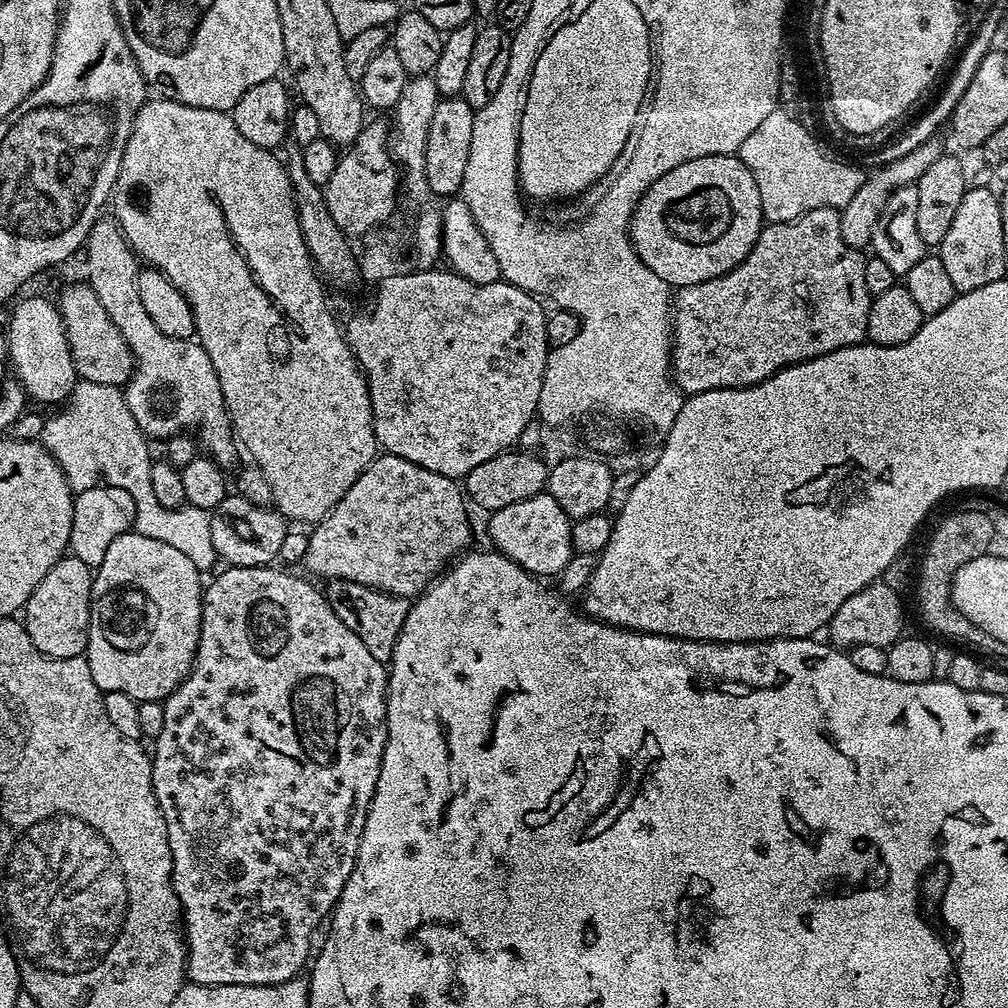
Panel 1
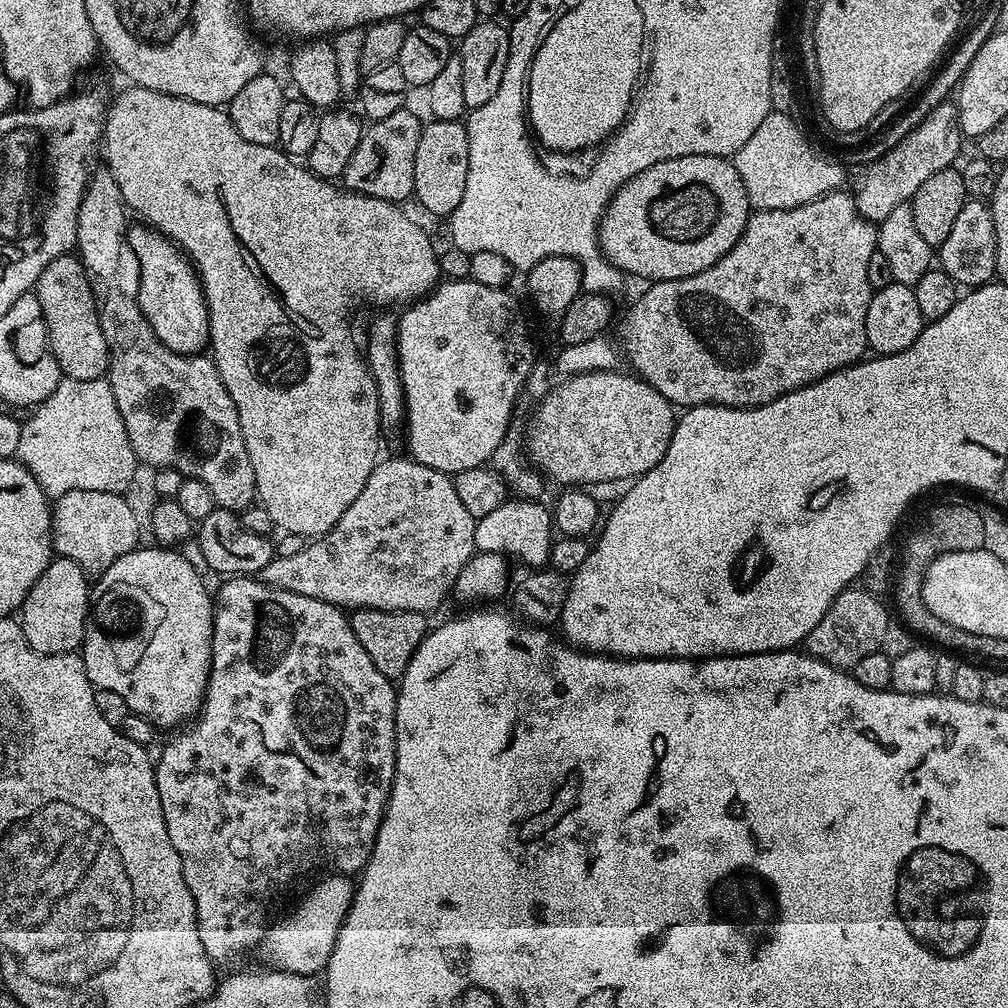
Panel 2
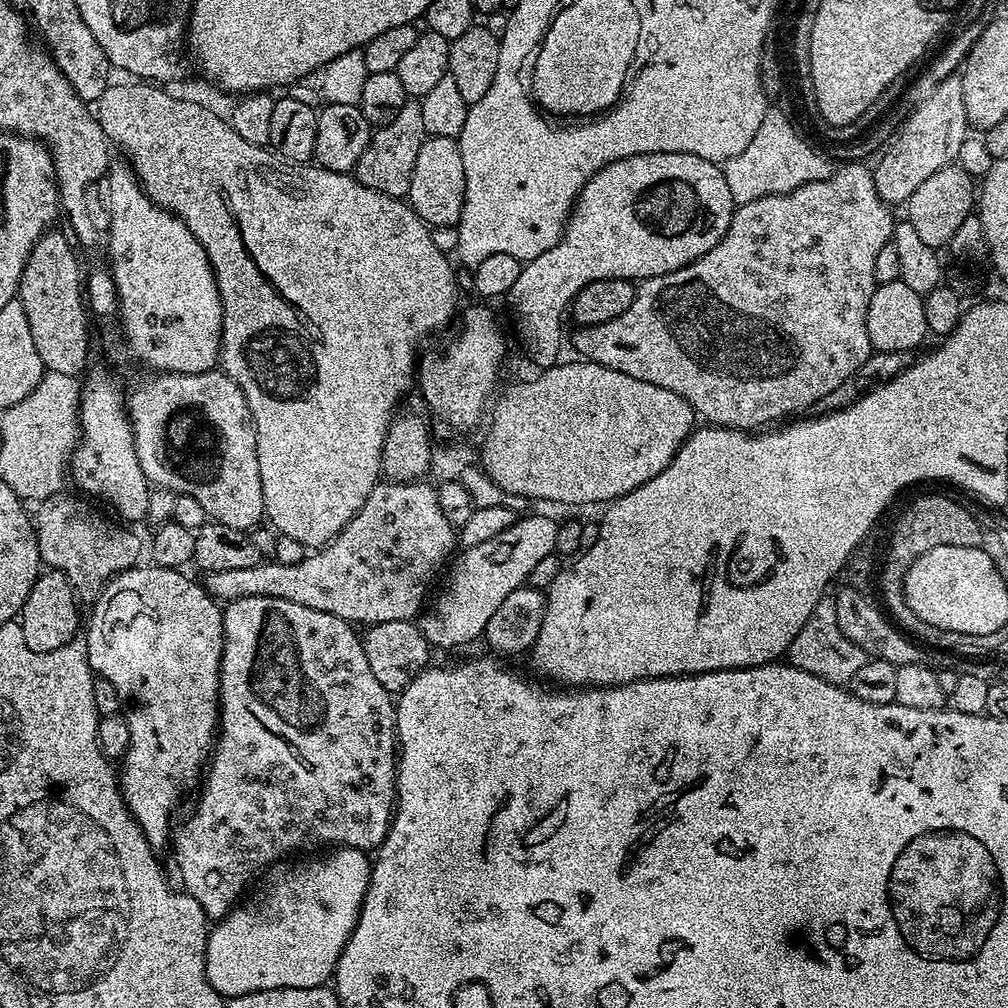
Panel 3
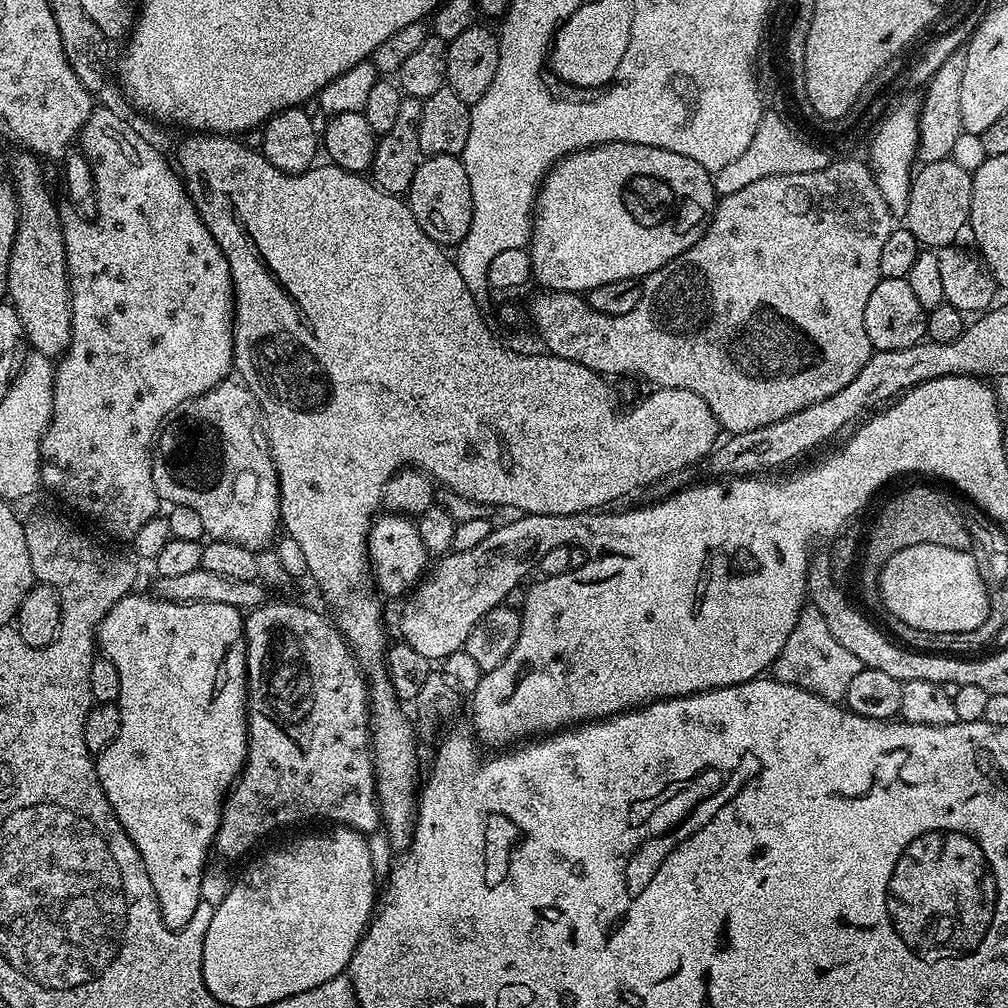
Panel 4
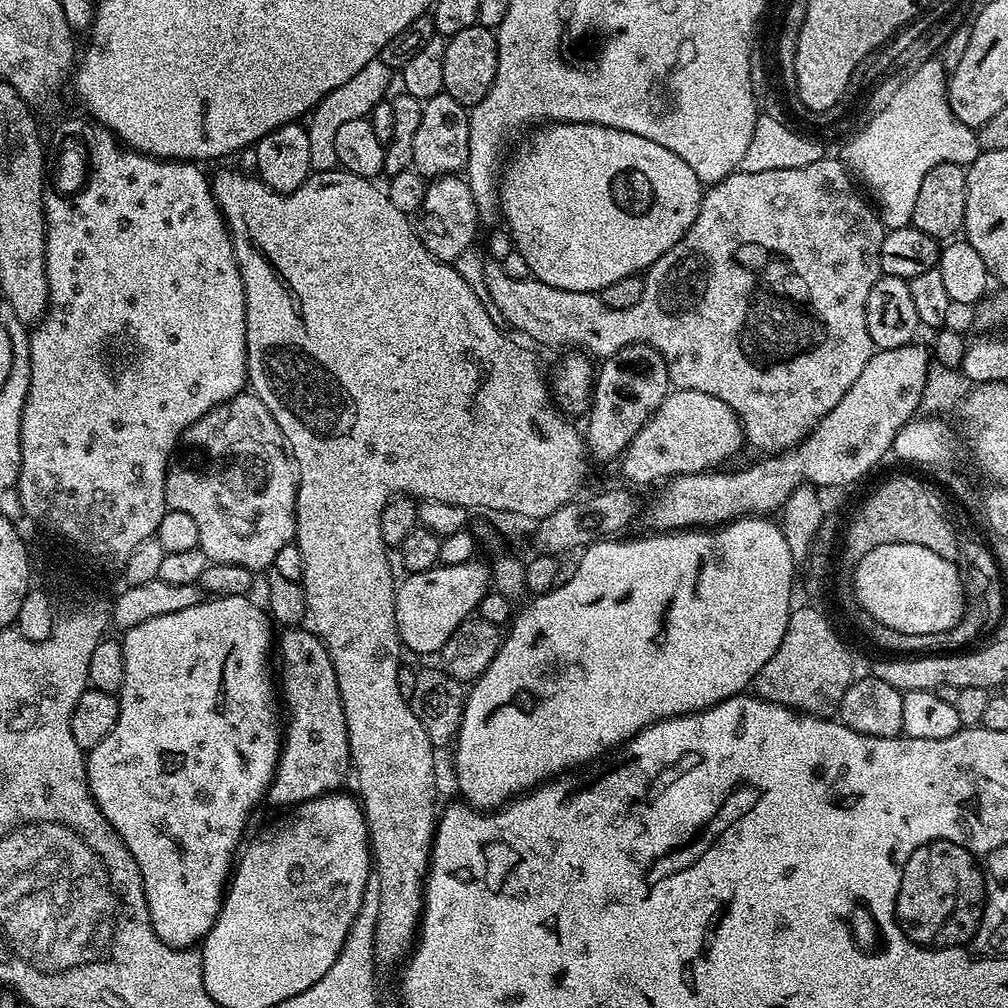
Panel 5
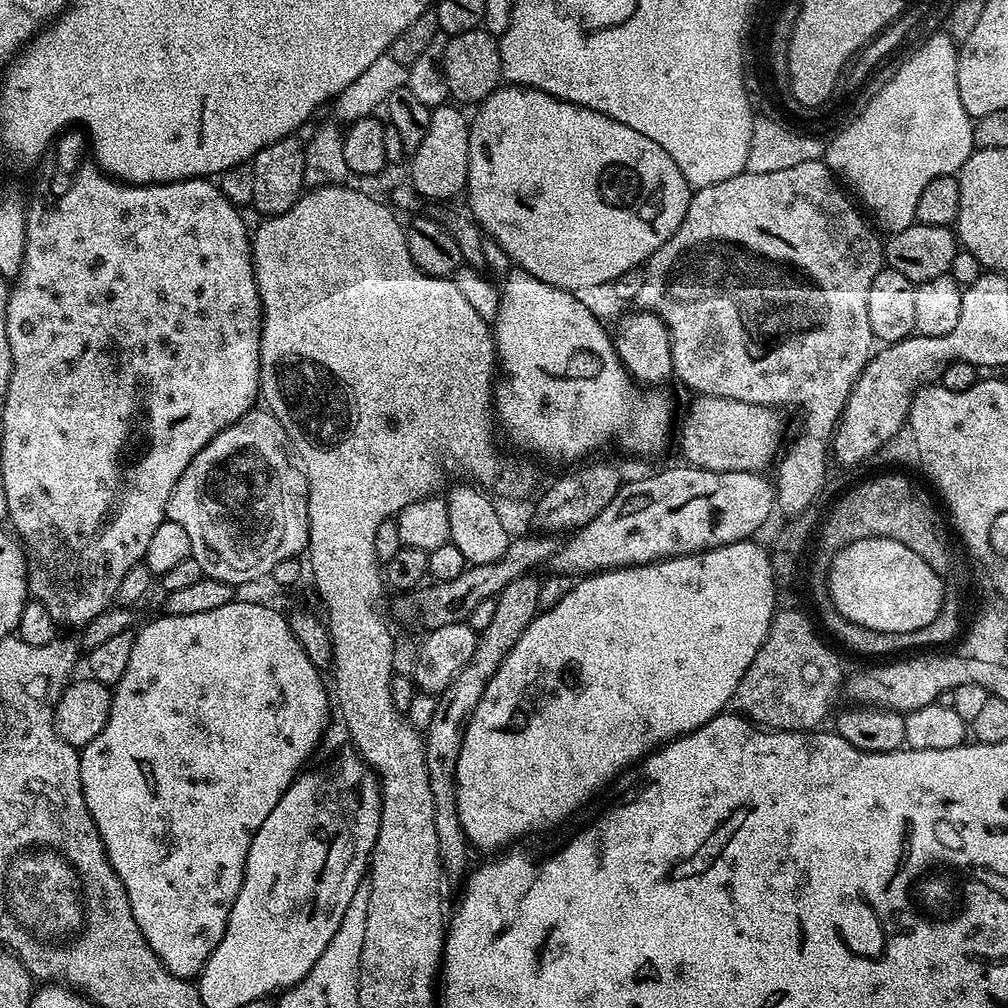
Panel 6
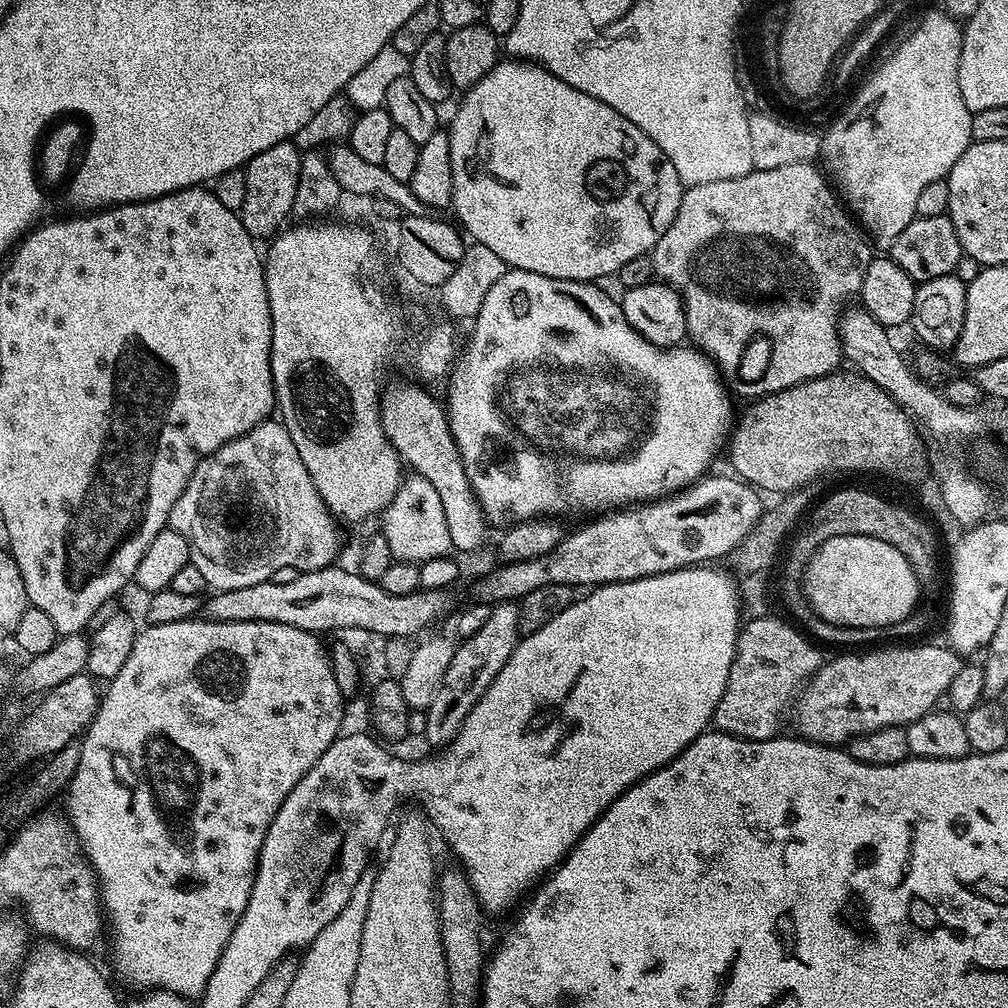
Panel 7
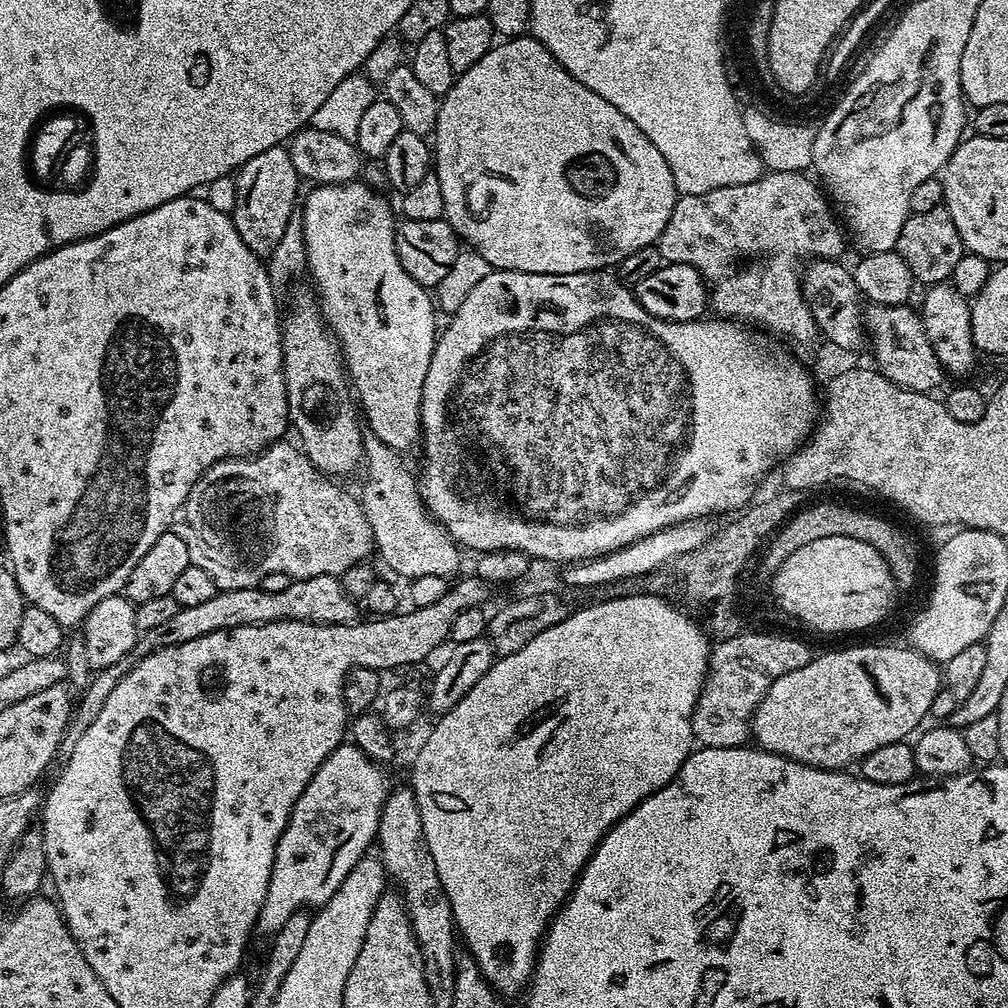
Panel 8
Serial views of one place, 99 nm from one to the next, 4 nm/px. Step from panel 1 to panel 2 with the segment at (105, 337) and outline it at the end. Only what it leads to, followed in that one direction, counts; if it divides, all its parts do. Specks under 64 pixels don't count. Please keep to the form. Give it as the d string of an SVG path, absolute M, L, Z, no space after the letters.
M75 255L59 256L42 270L35 286L48 331L48 344L61 373L69 380L99 380L108 371L108 347L102 338L88 275Z

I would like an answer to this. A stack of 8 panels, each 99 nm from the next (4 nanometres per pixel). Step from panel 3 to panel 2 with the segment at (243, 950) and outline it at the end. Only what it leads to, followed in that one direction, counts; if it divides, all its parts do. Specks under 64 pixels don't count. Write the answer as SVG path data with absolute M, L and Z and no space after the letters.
M328 874L323 878L301 898L300 905L285 920L278 921L273 928L271 925L264 933L264 956L273 960L274 968L280 972L315 977L330 962L338 930L352 905L354 884L344 874Z

